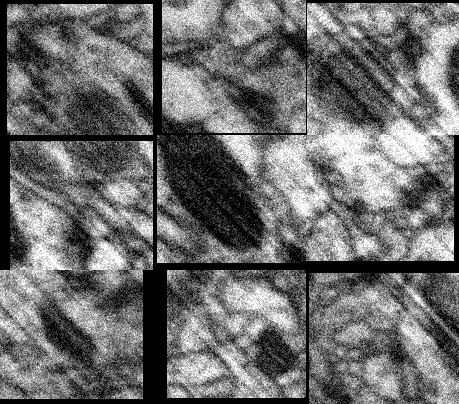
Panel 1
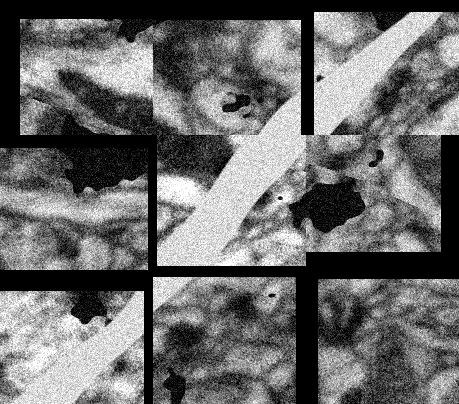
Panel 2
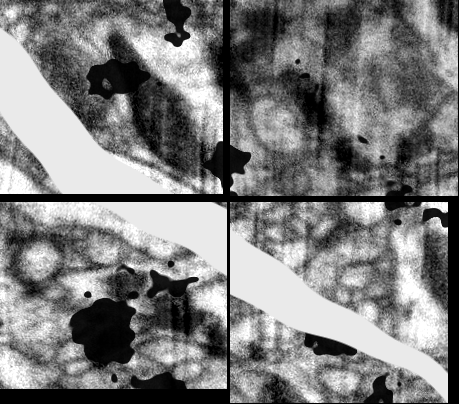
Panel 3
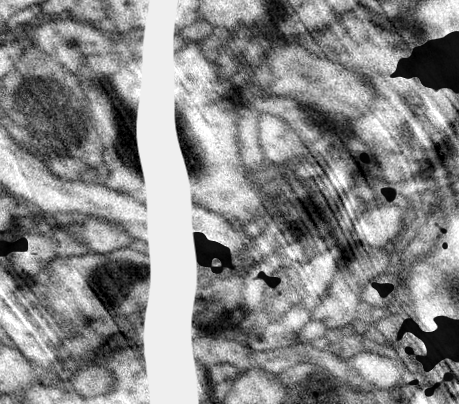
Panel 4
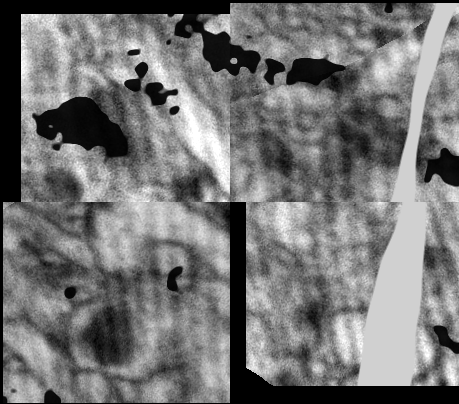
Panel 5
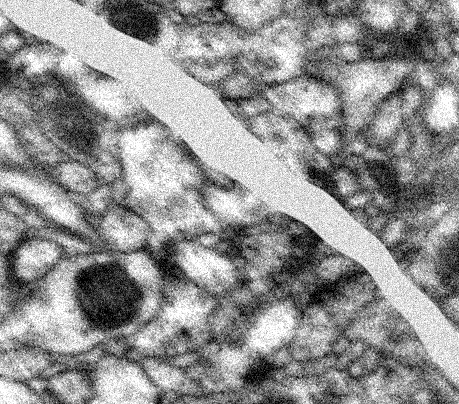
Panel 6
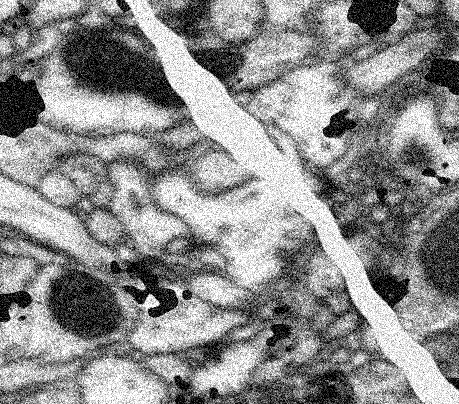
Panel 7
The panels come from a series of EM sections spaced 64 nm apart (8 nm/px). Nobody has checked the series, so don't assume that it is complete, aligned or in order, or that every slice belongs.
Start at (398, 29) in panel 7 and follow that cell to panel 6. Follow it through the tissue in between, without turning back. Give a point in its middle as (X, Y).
(382, 11)

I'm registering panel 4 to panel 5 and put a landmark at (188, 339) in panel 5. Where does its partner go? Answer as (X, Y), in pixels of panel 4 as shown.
(23, 315)

